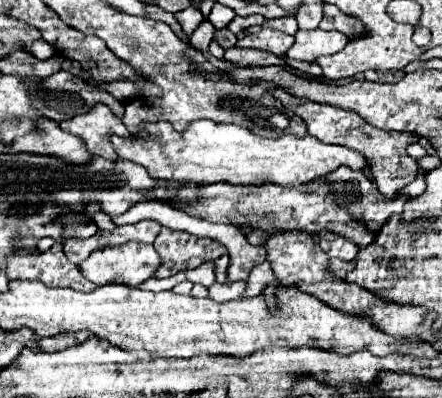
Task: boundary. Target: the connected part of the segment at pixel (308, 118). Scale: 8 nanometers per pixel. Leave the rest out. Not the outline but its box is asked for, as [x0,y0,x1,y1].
[272,89,420,197]

